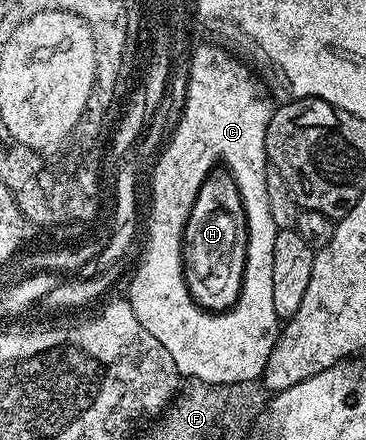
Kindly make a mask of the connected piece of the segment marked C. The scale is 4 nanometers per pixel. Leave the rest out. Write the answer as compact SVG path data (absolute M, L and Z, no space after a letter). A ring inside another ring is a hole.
M202 43L194 51L194 56L190 59L190 80L186 83L186 104L182 107L182 116L178 119L178 124L174 127L174 136L170 139L170 144L162 151L162 156L158 159L158 164L154 167L154 180L150 183L150 227L146 231L147 247L141 252L140 258L137 260L136 266L133 268L134 280L130 283L130 292L128 298L132 305L132 313L136 313L136 318L140 320L140 325L144 325L144 329L148 329L148 333L152 333L152 337L156 337L156 341L160 341L160 345L164 345L164 349L168 349L172 361L176 361L176 369L179 376L185 377L187 380L208 381L211 383L243 383L244 381L261 380L264 373L264 365L268 363L268 353L272 353L272 349L278 340L280 330L280 320L276 313L275 307L272 306L272 248L276 245L276 237L279 229L276 222L272 219L272 208L268 199L268 184L265 181L266 171L268 168L268 160L266 157L266 130L268 129L268 121L272 114L272 106L266 100L268 91L260 82L259 76L241 58L235 57L225 46L210 43ZM223 159L225 170L234 176L236 185L240 189L240 197L242 204L246 210L246 272L242 278L242 293L238 296L237 303L228 311L215 313L199 307L195 303L194 298L190 295L190 290L186 284L186 276L182 274L182 234L186 228L186 222L190 216L192 205L196 201L196 193L200 189L204 178L205 169L214 169L219 166L218 163Z

